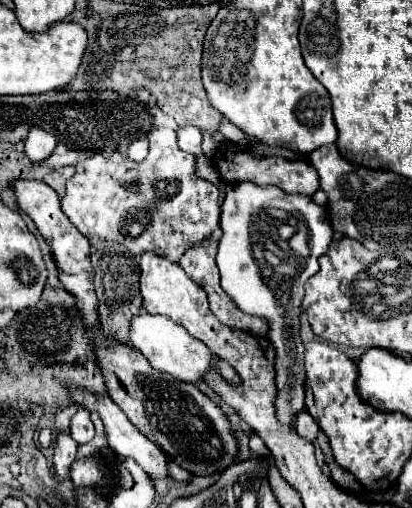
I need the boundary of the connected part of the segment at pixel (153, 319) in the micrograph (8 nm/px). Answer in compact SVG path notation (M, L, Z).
M141 309L139 315L135 315L131 319L131 329L129 329L129 341L135 345L135 349L139 349L145 359L157 367L157 371L165 371L185 383L195 383L201 379L201 375L211 367L215 365L223 377L229 381L229 383L239 383L241 379L233 373L233 367L229 367L227 363L223 363L221 359L217 359L215 355L209 353L209 349L193 339L181 325L173 323L169 317L161 317L161 315L151 315L147 313L145 309Z

